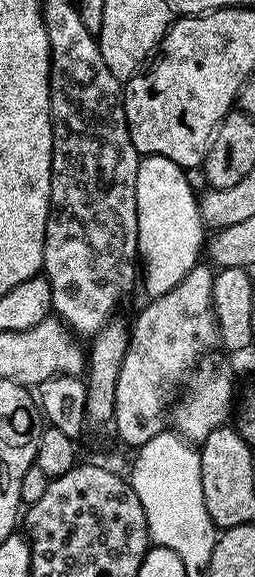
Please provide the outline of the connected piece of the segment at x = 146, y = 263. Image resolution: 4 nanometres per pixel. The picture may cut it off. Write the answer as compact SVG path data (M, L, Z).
M143 156L137 170L137 234L141 261L141 284L154 298L169 294L195 264L205 248L205 225L199 210L197 192L187 181L188 173L169 158Z

